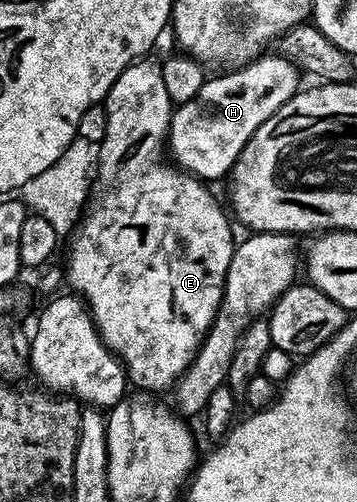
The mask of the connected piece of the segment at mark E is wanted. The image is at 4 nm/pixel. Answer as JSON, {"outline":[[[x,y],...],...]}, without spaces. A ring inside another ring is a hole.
{"outline":[[[142,57],[123,69],[105,94],[103,106],[107,113],[107,133],[100,144],[96,194],[68,240],[69,264],[63,271],[67,283],[69,279],[74,287],[70,288],[84,299],[101,340],[121,360],[128,382],[146,393],[162,393],[168,392],[193,363],[213,318],[217,316],[235,238],[229,228],[230,216],[221,212],[216,197],[205,188],[208,186],[196,175],[161,160],[161,151],[163,155],[167,147],[169,118],[173,116],[175,104],[167,97],[161,63],[151,60]]]}

